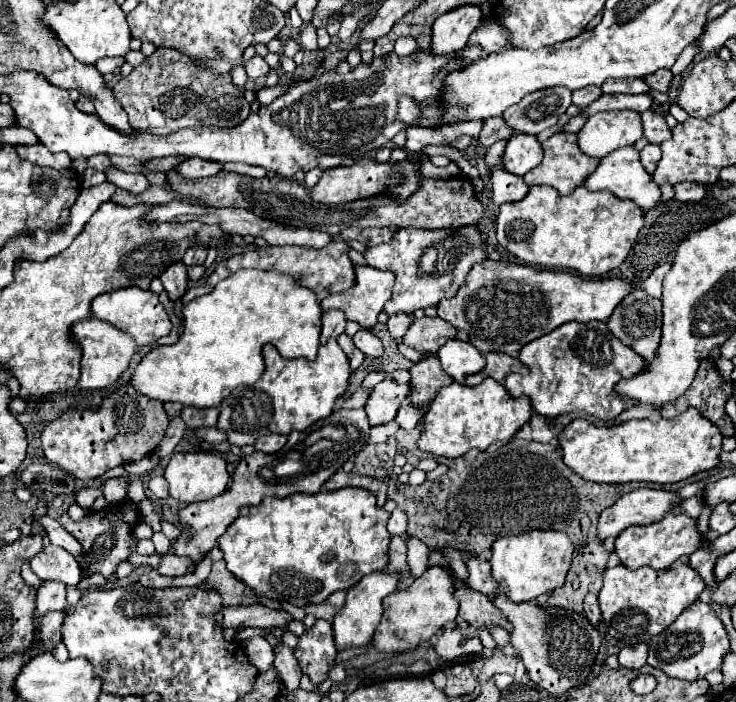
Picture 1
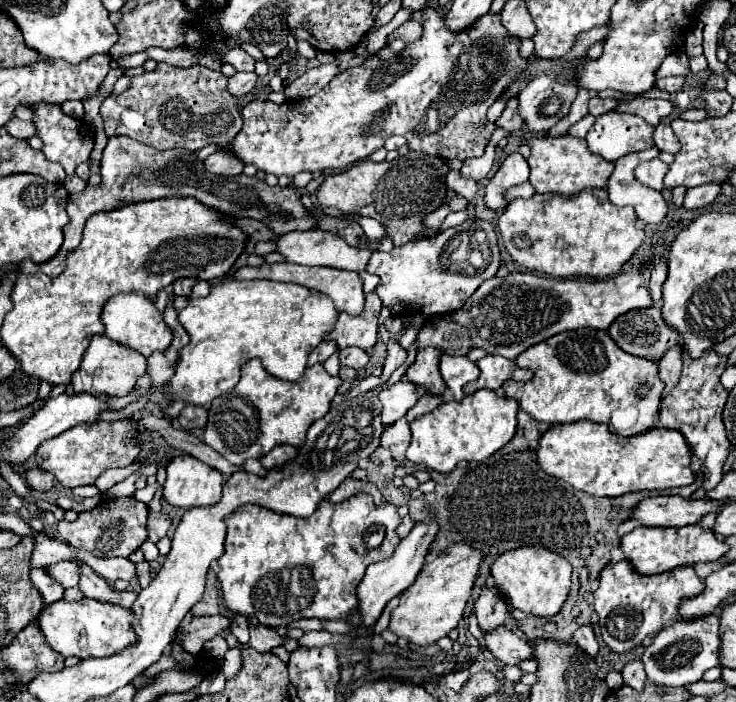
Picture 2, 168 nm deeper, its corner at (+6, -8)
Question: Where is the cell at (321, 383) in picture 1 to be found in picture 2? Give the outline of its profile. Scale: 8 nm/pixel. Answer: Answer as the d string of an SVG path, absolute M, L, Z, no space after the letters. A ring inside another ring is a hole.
M253 358L241 368L241 380L233 392L211 402L203 442L235 466L243 466L247 458L263 458L279 444L291 444L299 448L303 446L307 428L329 412L329 404L339 386L341 378L329 376L323 364L307 368L299 382L285 382L271 376L263 368L261 360Z

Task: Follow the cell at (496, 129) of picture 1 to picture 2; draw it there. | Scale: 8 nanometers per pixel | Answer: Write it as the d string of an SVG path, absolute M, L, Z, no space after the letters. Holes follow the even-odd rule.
M513 98L513 100L507 104L505 112L501 114L501 118L499 118L495 124L497 124L499 128L509 130L509 132L517 132L517 130L523 126L523 118L519 116L519 100L517 100L517 98Z

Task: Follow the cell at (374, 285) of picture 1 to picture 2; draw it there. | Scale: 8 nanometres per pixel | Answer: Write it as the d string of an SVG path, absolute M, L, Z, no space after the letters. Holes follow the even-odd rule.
M367 294L365 308L359 316L339 314L335 328L327 334L327 340L335 340L339 348L357 346L361 350L371 350L377 344L377 326L381 312L381 300L377 294Z

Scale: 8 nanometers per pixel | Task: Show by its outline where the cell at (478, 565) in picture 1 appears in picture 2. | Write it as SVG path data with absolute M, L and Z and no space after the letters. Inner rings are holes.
M483 588L483 594L475 602L475 616L483 632L493 632L509 620L509 610L503 594L497 588Z

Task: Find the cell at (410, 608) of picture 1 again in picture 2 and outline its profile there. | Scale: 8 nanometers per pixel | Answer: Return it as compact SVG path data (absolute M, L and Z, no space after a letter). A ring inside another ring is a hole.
M453 544L437 558L427 562L417 574L417 580L401 594L401 602L391 614L389 628L399 638L409 638L417 646L429 646L447 636L463 618L463 610L471 598L471 590L479 576L479 564L483 558L485 556L469 544Z

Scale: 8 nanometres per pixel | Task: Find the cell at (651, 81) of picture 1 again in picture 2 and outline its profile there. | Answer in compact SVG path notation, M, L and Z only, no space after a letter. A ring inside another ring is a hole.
M673 76L673 78L657 80L657 88L665 90L665 92L671 92L671 94L679 92L683 86L685 86L685 76Z

